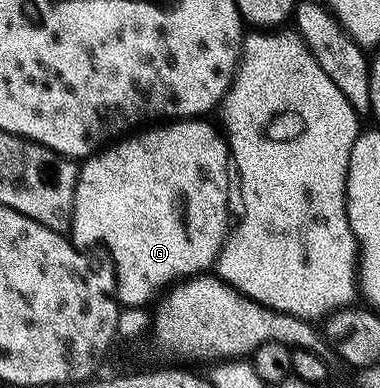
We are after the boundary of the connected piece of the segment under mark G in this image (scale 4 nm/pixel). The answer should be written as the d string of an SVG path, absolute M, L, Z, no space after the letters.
M177 118L172 122L162 123L160 126L146 127L136 134L126 135L124 138L118 139L116 142L110 143L108 146L94 152L92 156L88 157L80 165L77 173L77 185L75 186L73 221L69 227L71 239L82 250L89 250L92 244L102 244L109 251L109 256L113 259L111 264L115 269L117 298L124 307L139 308L148 305L149 299L152 301L158 293L168 289L174 282L184 281L186 278L192 278L204 273L206 270L212 269L216 265L217 255L221 253L221 247L225 245L225 237L231 231L231 219L229 220L231 157L229 155L229 145L222 129L216 123L213 123L214 125L208 124L207 121L208 119L205 118Z

